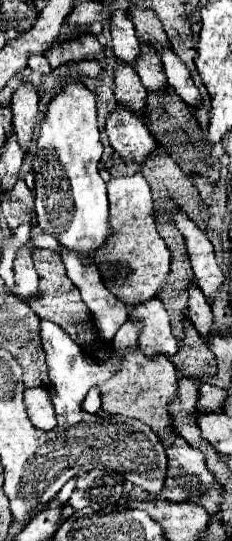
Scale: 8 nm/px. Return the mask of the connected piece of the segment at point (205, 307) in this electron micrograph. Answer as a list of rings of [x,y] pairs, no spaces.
[[[194,283],[190,285],[188,295],[190,295],[190,301],[188,301],[188,319],[192,321],[196,331],[200,331],[200,335],[210,343],[212,341],[212,325],[214,325],[212,307],[210,307],[206,297],[202,295],[202,291]]]

